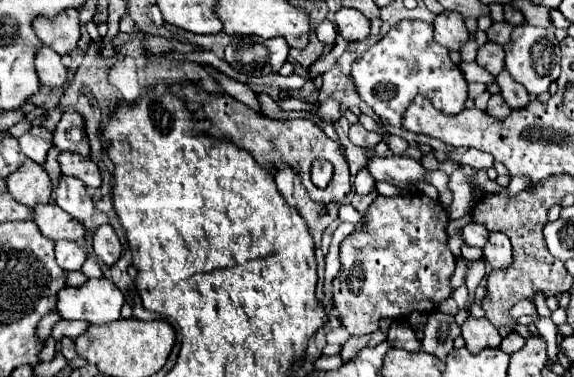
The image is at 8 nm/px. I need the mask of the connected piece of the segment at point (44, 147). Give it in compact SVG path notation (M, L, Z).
M32 127L26 135L22 135L20 139L20 149L22 153L36 161L38 165L44 165L46 159L46 151L52 147L52 133L46 127Z

